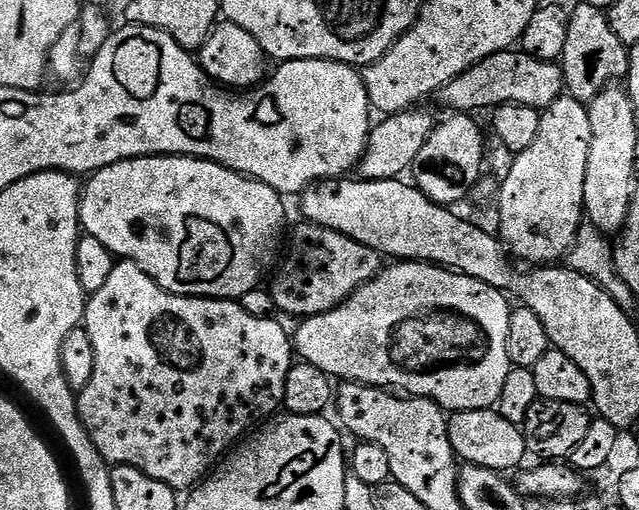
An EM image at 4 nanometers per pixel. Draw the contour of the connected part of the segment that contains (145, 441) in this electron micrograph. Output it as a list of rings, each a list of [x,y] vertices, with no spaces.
[[[119,261],[116,262],[113,273],[109,273],[104,287],[89,296],[85,326],[89,338],[93,340],[97,365],[93,365],[93,377],[89,377],[89,385],[78,392],[77,406],[89,437],[93,437],[93,445],[97,445],[101,457],[108,465],[136,467],[141,469],[141,473],[149,473],[149,477],[157,477],[157,481],[165,481],[165,485],[177,493],[183,493],[194,488],[256,426],[254,423],[258,419],[266,420],[276,414],[275,410],[280,410],[285,393],[285,377],[289,377],[289,369],[293,365],[292,336],[275,317],[262,319],[245,313],[242,302],[174,295],[161,289],[161,285],[157,285],[157,281],[153,281],[153,277],[146,275],[137,264]]]

